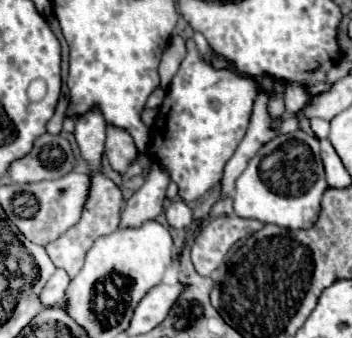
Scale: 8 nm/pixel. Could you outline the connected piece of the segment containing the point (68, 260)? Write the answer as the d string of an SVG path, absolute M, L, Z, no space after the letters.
M101 173L93 175L93 181L91 181L91 195L85 203L85 209L83 209L83 215L79 219L79 223L75 227L71 227L65 235L61 235L57 241L49 243L45 249L51 257L51 261L57 265L57 267L63 267L71 277L79 273L79 269L83 267L83 261L85 261L85 253L91 249L91 245L103 237L103 235L111 235L117 227L119 227L119 213L121 213L121 191L119 187L103 177Z

